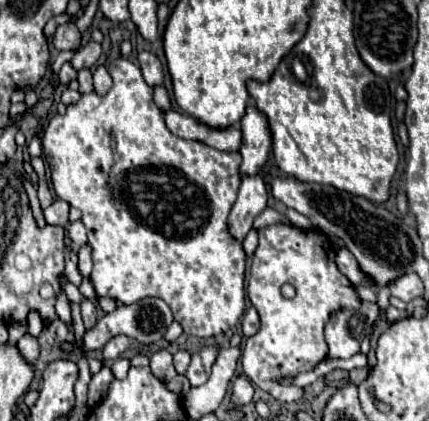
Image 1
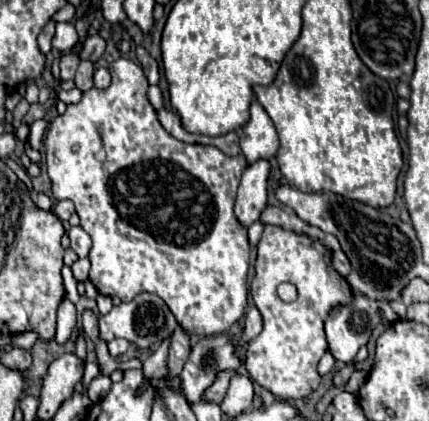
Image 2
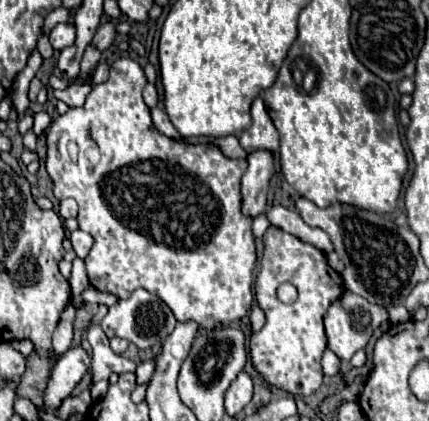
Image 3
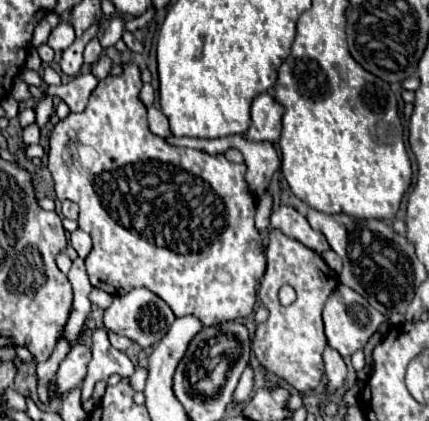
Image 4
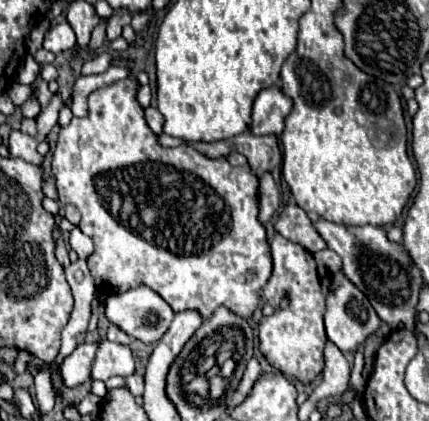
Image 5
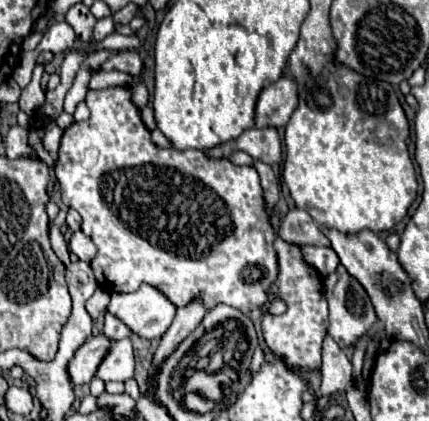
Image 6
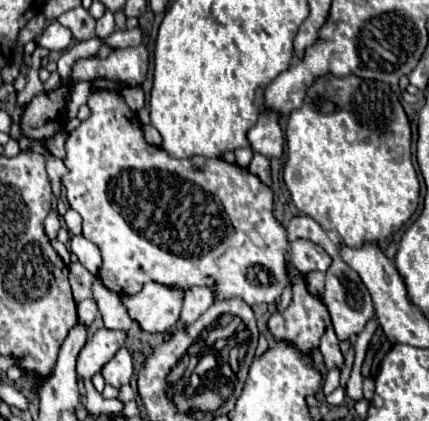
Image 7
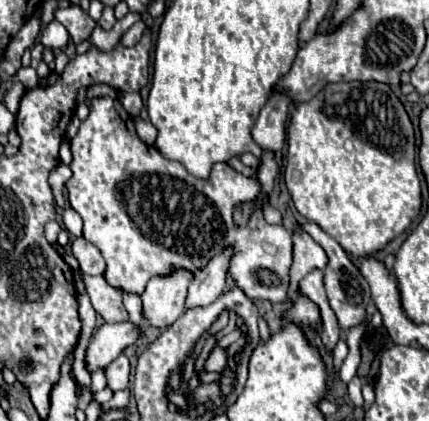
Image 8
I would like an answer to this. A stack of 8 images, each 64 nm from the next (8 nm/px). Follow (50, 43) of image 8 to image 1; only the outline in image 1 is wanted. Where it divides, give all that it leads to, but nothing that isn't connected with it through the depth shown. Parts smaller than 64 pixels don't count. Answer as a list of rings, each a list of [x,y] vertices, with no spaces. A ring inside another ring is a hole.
[[[74,22],[62,24],[56,28],[56,34],[52,36],[52,44],[56,50],[74,50],[80,46],[80,30]]]

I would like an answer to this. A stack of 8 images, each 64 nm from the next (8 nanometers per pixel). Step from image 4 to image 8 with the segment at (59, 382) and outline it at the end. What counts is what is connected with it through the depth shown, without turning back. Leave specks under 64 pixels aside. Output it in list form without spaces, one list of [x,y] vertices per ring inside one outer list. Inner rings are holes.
[[[130,322],[104,324],[90,338],[90,344],[84,356],[86,370],[96,372],[100,368],[106,368],[118,354],[124,352],[124,348],[134,344],[136,338],[138,338],[138,330]]]

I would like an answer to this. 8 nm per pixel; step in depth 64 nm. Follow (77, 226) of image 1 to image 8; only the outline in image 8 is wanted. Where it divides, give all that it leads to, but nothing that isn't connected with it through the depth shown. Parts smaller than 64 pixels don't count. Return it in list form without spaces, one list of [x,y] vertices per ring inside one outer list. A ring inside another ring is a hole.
[[[74,238],[74,242],[72,242],[72,254],[80,262],[80,270],[84,274],[90,274],[90,276],[104,274],[104,268],[106,268],[104,258],[102,258],[100,250],[94,244],[86,242],[84,238]]]

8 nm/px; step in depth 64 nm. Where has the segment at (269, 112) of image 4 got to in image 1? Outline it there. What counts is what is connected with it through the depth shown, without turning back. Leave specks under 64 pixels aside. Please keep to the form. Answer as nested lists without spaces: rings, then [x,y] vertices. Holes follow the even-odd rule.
[[[252,100],[248,102],[246,114],[240,120],[240,130],[242,130],[240,176],[256,176],[256,172],[262,170],[272,144],[266,118],[262,112],[258,112]]]

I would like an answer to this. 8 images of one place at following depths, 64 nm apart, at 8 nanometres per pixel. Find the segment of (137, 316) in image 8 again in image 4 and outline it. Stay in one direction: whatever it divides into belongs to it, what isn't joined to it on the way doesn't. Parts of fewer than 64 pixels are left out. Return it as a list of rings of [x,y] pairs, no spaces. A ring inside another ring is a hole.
[[[96,328],[92,332],[92,360],[88,364],[88,376],[82,384],[82,402],[92,396],[94,384],[98,380],[108,380],[112,374],[132,376],[134,364],[124,352],[112,348],[112,344],[108,342],[108,334],[102,328]]]

